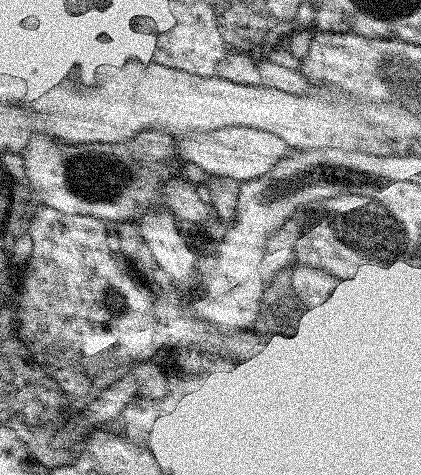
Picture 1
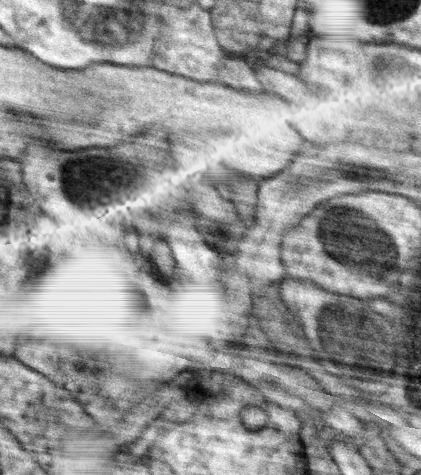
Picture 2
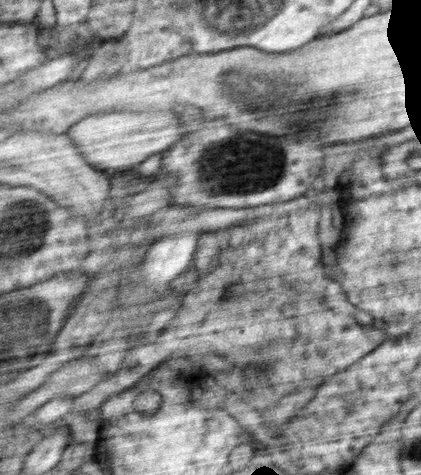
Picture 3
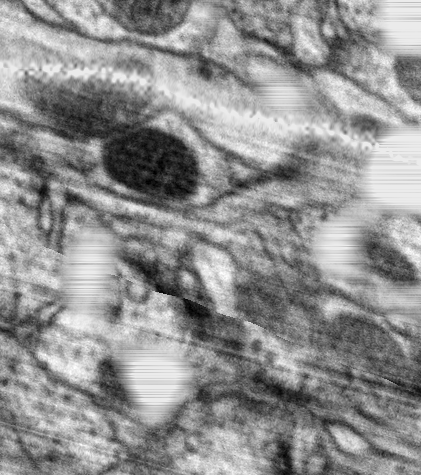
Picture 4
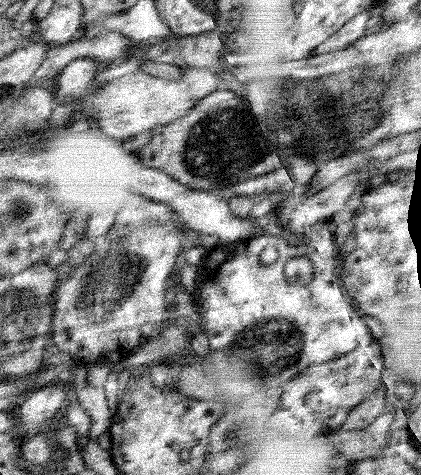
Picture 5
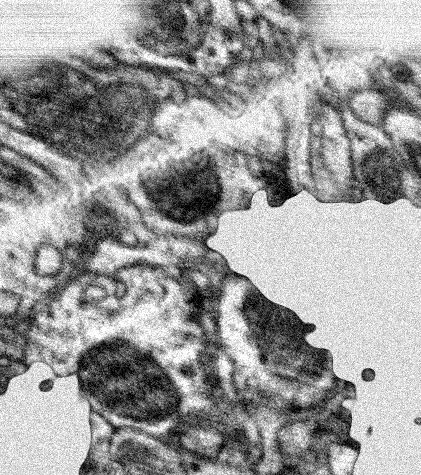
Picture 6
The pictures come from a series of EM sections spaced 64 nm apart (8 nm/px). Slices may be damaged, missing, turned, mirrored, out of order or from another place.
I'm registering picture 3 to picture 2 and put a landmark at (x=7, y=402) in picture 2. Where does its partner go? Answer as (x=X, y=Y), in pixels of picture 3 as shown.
(x=394, y=386)

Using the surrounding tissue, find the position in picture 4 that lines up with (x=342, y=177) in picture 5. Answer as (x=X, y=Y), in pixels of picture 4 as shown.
(x=59, y=156)

